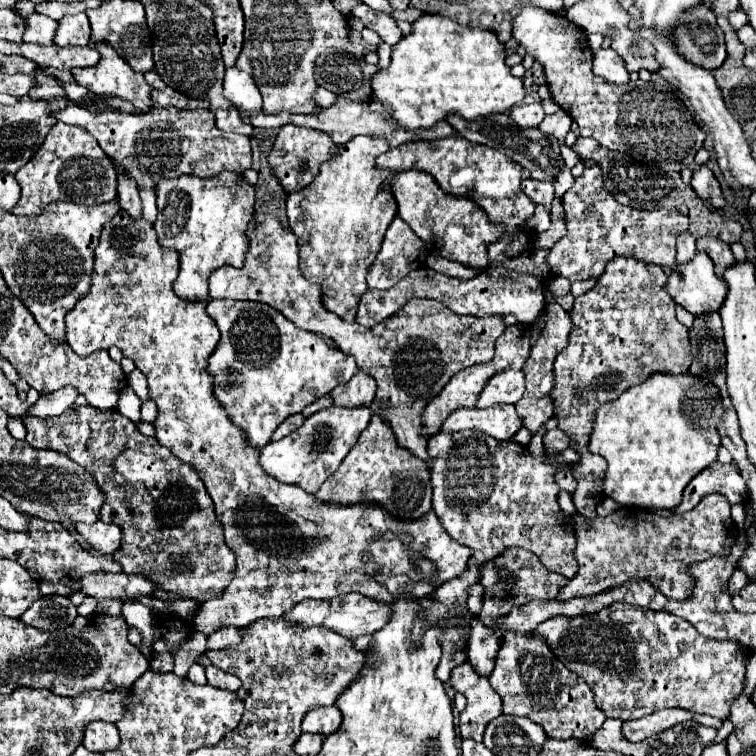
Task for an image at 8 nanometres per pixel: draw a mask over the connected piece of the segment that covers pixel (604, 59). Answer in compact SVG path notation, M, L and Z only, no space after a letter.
M597 50L593 52L593 72L609 84L629 84L629 72L625 70L623 60L617 52L609 50Z

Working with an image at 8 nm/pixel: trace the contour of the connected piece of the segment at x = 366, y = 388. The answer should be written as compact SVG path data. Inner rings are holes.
M357 370L357 374L347 382L337 386L331 396L333 396L333 404L339 406L359 406L359 404L371 404L373 396L375 396L375 380L371 380L373 376L367 376L365 370Z

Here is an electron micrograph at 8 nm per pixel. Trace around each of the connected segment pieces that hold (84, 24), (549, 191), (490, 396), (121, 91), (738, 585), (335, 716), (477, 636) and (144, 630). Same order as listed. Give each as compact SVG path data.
M87 14L65 16L59 20L59 32L55 34L57 46L87 46L89 44L89 20Z
M527 178L521 184L521 190L535 202L535 204L545 204L551 206L553 200L553 182L541 182L535 178Z
M505 370L495 374L477 402L479 408L489 408L493 404L515 404L525 392L523 372L521 370Z
M99 44L101 60L93 68L71 70L77 84L89 88L101 98L121 98L121 100L147 100L151 104L151 86L145 82L143 74L135 72L109 44Z
M735 570L735 572L733 572L733 576L731 576L731 580L729 580L729 592L731 592L733 596L735 596L735 594L739 594L747 582L749 582L749 580L743 576L743 572Z
M319 706L319 708L311 708L303 722L301 722L301 730L303 732L319 732L319 734L331 734L339 728L341 724L341 712L335 706Z
M473 618L471 640L469 640L469 646L467 646L467 652L469 652L467 660L479 676L485 676L485 678L491 676L493 662L495 662L499 646L501 646L501 642L495 640L495 634L487 632L483 628L483 624L479 624L479 620Z
M125 602L123 606L123 618L129 624L129 628L139 630L141 634L141 642L151 648L153 646L153 616L149 612L149 608L145 608L143 604L135 604L135 602Z

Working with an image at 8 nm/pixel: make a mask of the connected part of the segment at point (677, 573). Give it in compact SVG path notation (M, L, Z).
M709 494L693 510L669 518L639 508L621 508L605 518L597 516L593 520L573 514L577 538L575 560L579 562L579 572L559 590L555 600L565 602L575 596L593 596L633 578L647 578L667 598L685 600L691 594L691 578L685 576L687 564L711 556L727 556L731 544L735 544L739 536L729 508L731 504L727 504L725 496Z

